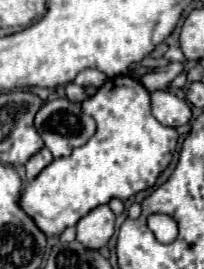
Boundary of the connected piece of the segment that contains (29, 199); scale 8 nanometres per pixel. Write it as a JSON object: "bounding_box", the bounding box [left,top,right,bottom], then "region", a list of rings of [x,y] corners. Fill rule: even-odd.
{"bounding_box":[20,75,178,235],"region":[[[128,75],[106,79],[106,83],[82,101],[82,111],[90,113],[98,125],[96,135],[70,157],[54,159],[34,181],[30,181],[20,197],[22,209],[48,235],[60,235],[66,227],[74,227],[86,213],[98,205],[118,197],[126,201],[150,189],[160,173],[170,165],[178,145],[178,133],[160,125],[150,113],[150,93],[144,85]]]}

